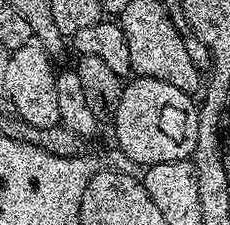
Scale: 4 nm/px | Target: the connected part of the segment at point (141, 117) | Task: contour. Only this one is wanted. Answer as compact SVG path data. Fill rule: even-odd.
M140 76L131 79L123 87L120 107L112 121L114 136L118 139L117 151L124 153L134 166L190 160L198 145L199 105L194 99L191 93L176 90L176 86L168 86L168 82L156 78Z

